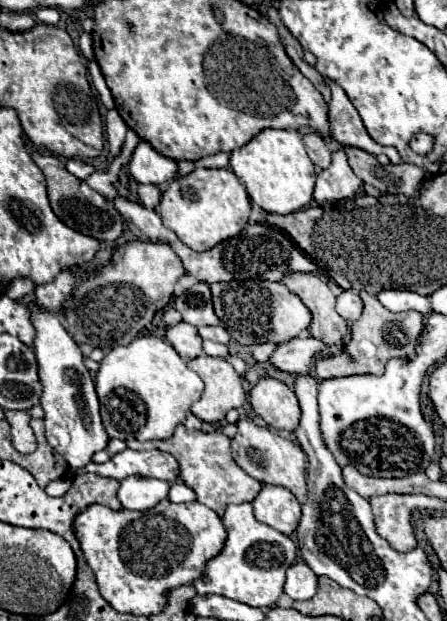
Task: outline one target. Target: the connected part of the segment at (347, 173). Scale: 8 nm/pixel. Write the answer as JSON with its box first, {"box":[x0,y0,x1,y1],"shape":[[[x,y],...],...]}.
{"box":[313,148,363,204],"shape":[[[343,148],[333,152],[333,162],[329,168],[321,170],[321,174],[315,180],[313,198],[317,204],[331,202],[331,200],[343,200],[351,198],[359,192],[363,182],[353,174],[353,170],[347,164],[347,156]]]}

